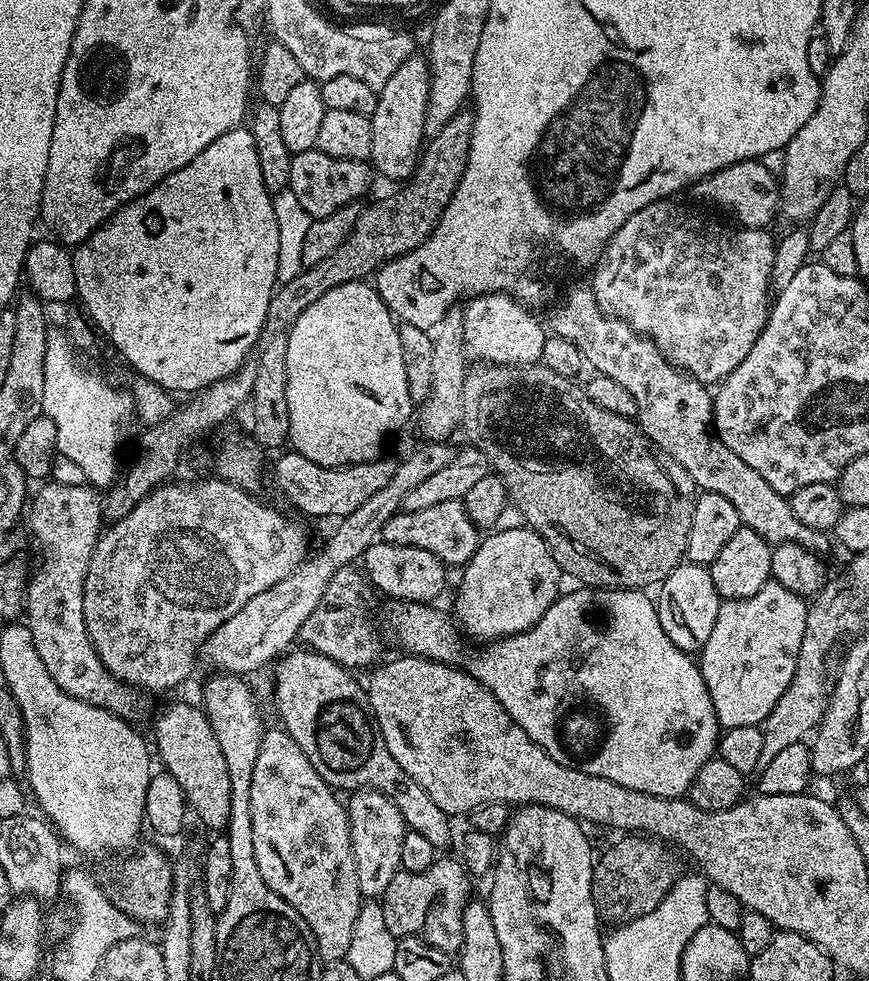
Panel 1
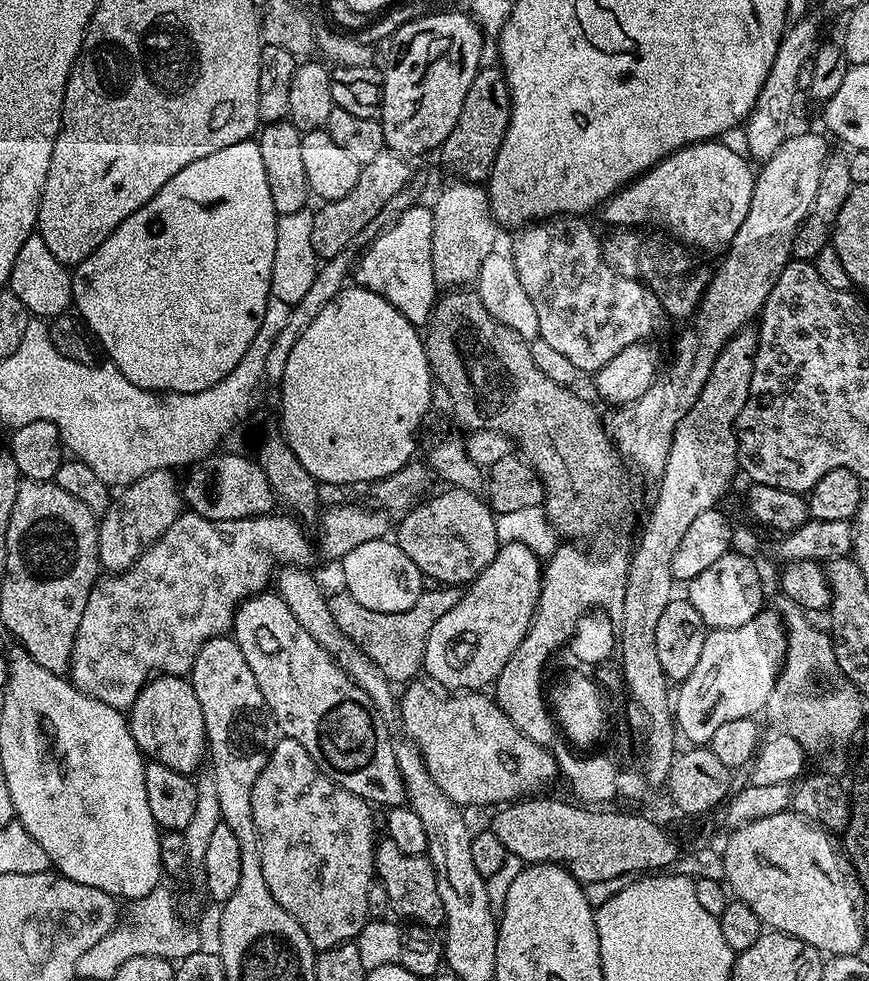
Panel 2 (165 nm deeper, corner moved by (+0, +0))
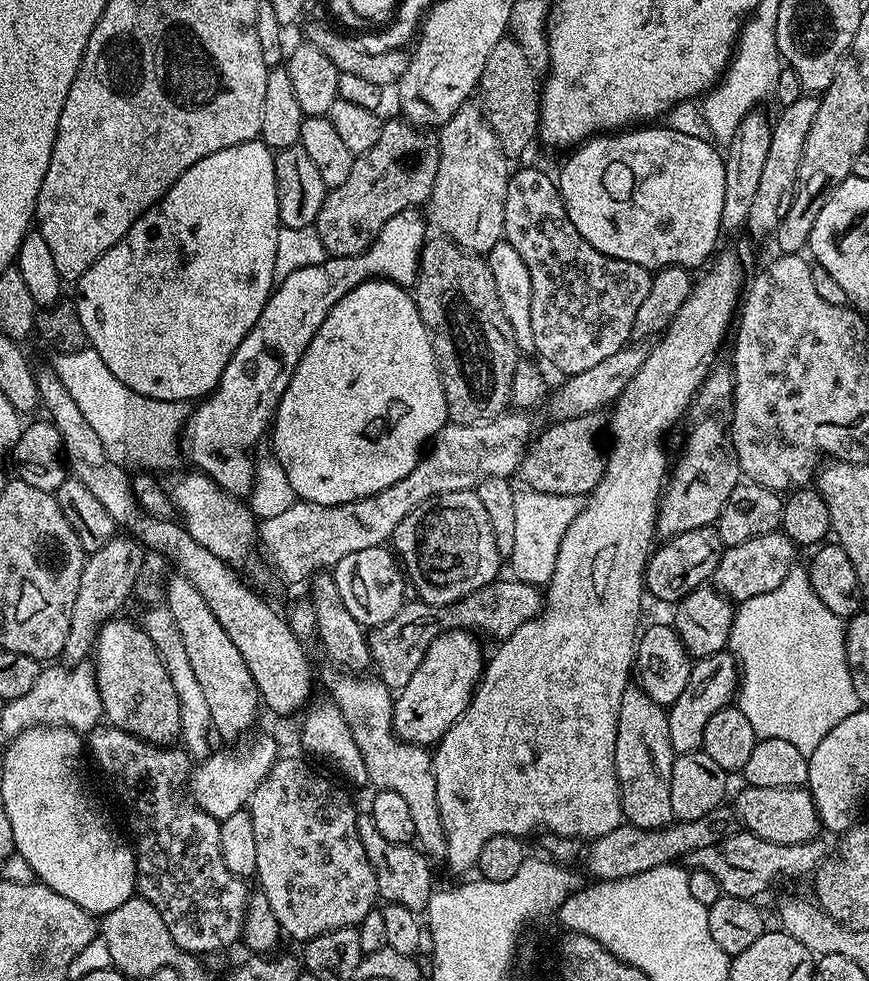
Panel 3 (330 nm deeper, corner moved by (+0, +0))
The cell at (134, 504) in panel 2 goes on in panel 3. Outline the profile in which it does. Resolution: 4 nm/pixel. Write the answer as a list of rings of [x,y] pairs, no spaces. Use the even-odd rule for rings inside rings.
[[[123,535],[113,536],[102,550],[91,553],[84,561],[84,569],[78,582],[78,598],[74,598],[74,614],[70,618],[70,634],[66,634],[66,646],[62,653],[65,665],[75,666],[89,659],[100,625],[113,619],[119,613],[116,611],[132,596],[132,587],[144,568],[146,552],[135,539]]]

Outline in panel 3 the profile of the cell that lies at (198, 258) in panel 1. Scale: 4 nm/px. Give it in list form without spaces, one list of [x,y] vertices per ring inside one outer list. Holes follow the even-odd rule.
[[[257,138],[250,142],[242,142],[238,146],[230,146],[226,150],[218,150],[218,154],[210,154],[210,158],[202,158],[202,162],[194,162],[174,186],[153,208],[148,208],[126,230],[126,234],[106,254],[86,270],[79,280],[75,281],[76,296],[74,303],[78,310],[78,318],[82,318],[82,330],[86,330],[86,338],[90,347],[106,362],[110,374],[118,378],[130,390],[142,394],[146,398],[159,400],[174,400],[177,402],[199,401],[216,388],[222,378],[222,370],[230,362],[234,350],[242,346],[242,338],[250,334],[254,322],[258,322],[258,314],[266,306],[268,297],[272,295],[274,287],[274,254],[278,250],[278,234],[282,227],[278,214],[278,194],[276,193],[276,175],[273,149],[267,148],[264,141]]]

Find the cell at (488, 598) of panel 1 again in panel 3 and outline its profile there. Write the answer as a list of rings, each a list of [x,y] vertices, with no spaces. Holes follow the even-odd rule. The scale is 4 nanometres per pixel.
[[[457,630],[454,632],[443,632],[426,650],[418,670],[410,674],[410,682],[406,682],[404,688],[399,689],[398,695],[392,702],[392,728],[396,731],[399,740],[405,740],[407,744],[419,744],[421,746],[435,746],[440,739],[450,730],[450,726],[466,710],[466,706],[472,700],[472,694],[480,677],[484,675],[486,663],[486,652],[480,649],[480,644],[471,632]]]

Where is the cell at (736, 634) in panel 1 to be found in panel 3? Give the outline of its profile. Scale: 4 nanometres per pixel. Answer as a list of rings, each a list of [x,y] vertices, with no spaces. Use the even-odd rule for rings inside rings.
[[[725,650],[713,656],[701,656],[693,663],[690,682],[686,682],[686,690],[678,694],[676,701],[667,709],[670,722],[670,742],[672,751],[697,751],[702,745],[702,734],[706,722],[718,714],[718,710],[729,707],[738,692],[740,670],[738,661],[731,651]]]

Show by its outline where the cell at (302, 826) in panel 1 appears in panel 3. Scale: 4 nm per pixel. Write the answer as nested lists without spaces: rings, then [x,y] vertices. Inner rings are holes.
[[[281,755],[250,801],[258,849],[255,879],[260,880],[259,891],[266,894],[266,902],[270,902],[274,918],[278,918],[281,933],[299,942],[307,942],[330,930],[354,928],[378,904],[374,870],[366,858],[366,850],[362,850],[362,838],[358,838],[358,809],[342,789],[332,788],[331,782],[304,760]]]

